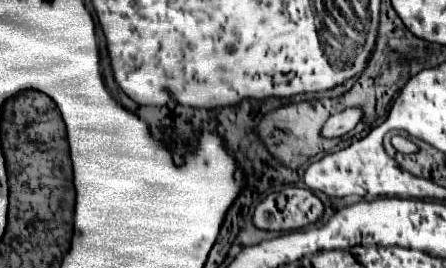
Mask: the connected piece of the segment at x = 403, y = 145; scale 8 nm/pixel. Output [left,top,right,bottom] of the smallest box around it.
[391,135,419,155]

